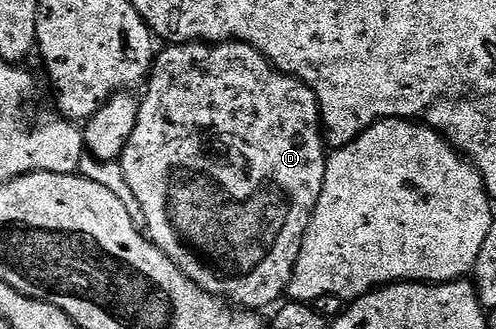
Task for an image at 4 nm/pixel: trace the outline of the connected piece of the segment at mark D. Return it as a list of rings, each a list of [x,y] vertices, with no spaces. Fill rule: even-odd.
[[[224,40],[221,44],[170,44],[163,48],[166,49],[163,52],[161,49],[154,57],[154,66],[145,85],[146,97],[143,95],[138,105],[136,130],[132,130],[132,138],[128,138],[128,146],[124,146],[120,161],[129,189],[136,194],[144,212],[147,223],[145,231],[151,242],[164,254],[168,254],[168,258],[176,262],[179,270],[208,294],[242,310],[259,310],[258,308],[266,308],[269,304],[277,305],[287,295],[296,258],[300,258],[300,246],[304,242],[308,222],[316,210],[316,202],[320,202],[320,190],[324,186],[328,145],[322,131],[322,115],[318,109],[316,94],[304,81],[284,74],[264,54],[260,54],[260,50],[256,50],[251,44],[243,44],[240,40]],[[198,128],[203,128],[206,132],[214,128],[215,140],[210,148],[211,153],[202,149],[206,140],[198,136]]]

